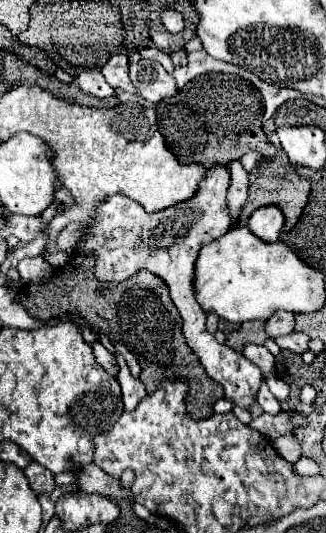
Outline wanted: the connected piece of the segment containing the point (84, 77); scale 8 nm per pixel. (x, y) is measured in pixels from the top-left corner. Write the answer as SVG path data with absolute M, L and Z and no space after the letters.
M89 71L89 73L81 73L77 77L79 87L85 89L85 93L91 93L95 97L113 97L115 89L111 89L107 85L107 81L103 79L103 75L99 71Z

